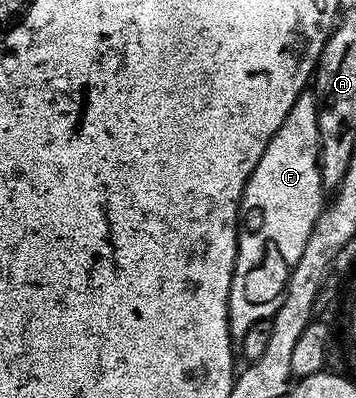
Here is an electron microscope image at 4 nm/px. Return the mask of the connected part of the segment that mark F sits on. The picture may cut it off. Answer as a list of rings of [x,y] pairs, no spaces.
[[[306,89],[295,105],[291,105],[287,117],[283,117],[283,125],[279,125],[275,137],[271,137],[267,149],[263,149],[263,157],[259,157],[259,165],[255,165],[241,194],[237,263],[229,290],[229,334],[234,340],[240,341],[255,321],[272,320],[285,294],[291,269],[295,269],[295,261],[303,257],[303,245],[307,245],[307,237],[311,237],[313,226],[321,216],[322,206],[321,170],[317,168],[317,97]]]

